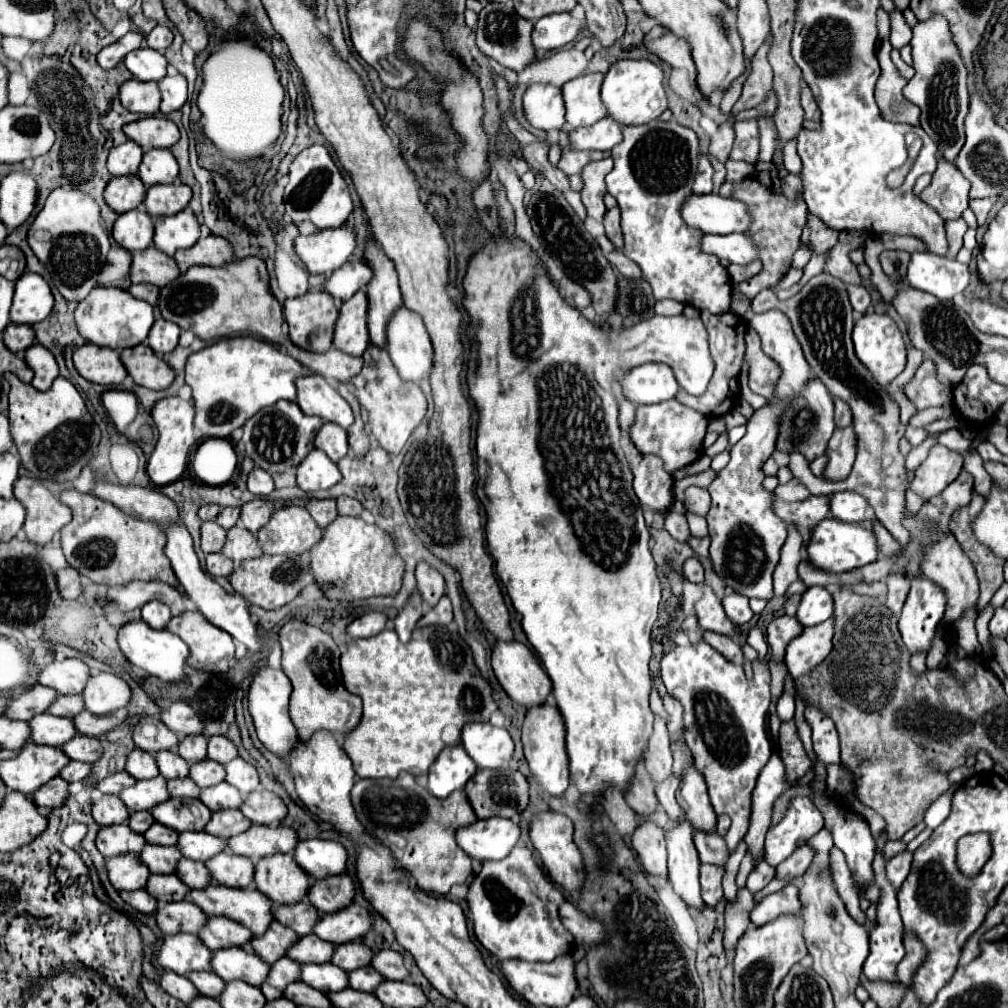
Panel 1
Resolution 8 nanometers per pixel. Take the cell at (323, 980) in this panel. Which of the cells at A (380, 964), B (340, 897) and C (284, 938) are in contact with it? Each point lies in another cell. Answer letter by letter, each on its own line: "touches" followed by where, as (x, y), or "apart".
A: apart
B: apart
C: apart

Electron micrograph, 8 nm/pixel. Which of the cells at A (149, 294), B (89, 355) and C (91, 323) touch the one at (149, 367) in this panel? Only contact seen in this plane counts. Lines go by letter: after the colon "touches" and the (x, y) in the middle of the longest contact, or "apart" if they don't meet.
A: apart
B: touches (123, 365)
C: touches (133, 346)

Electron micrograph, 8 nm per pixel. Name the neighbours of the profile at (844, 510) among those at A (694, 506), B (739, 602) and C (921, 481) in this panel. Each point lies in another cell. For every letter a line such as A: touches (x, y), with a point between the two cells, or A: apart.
A: apart
B: apart
C: apart

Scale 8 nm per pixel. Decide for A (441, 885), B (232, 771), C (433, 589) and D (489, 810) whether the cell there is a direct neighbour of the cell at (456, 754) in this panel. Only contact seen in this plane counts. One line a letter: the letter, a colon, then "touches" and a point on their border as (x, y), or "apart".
A: touches (437, 796)
B: apart
C: apart
D: touches (470, 778)

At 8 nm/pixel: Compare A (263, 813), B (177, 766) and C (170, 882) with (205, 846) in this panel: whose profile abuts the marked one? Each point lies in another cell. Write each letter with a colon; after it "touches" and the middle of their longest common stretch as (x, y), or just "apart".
A: apart
B: apart
C: apart

